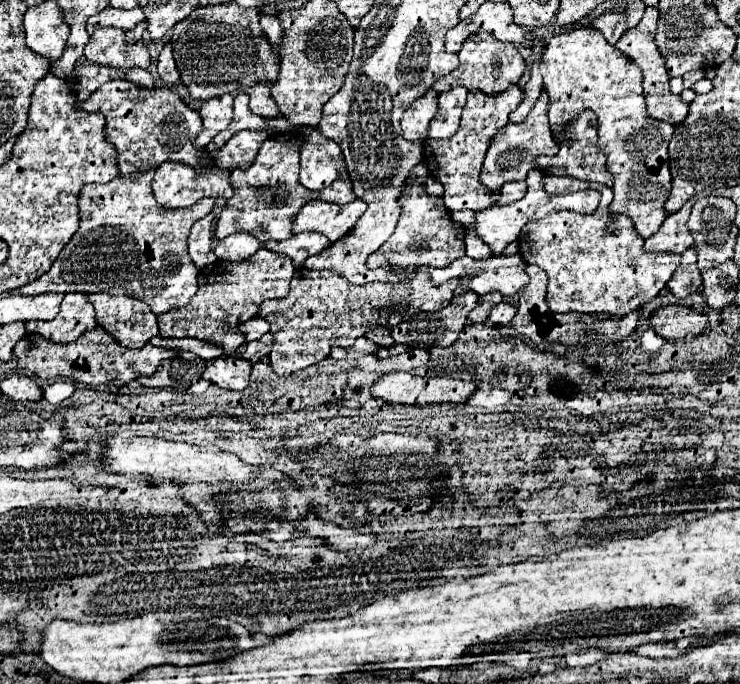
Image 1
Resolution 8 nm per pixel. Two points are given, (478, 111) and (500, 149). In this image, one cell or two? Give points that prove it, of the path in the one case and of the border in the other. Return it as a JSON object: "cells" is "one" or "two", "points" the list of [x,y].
{"cells":"two","points":[[497,192],[489,190],[480,181],[480,173],[491,142],[510,121]]}

